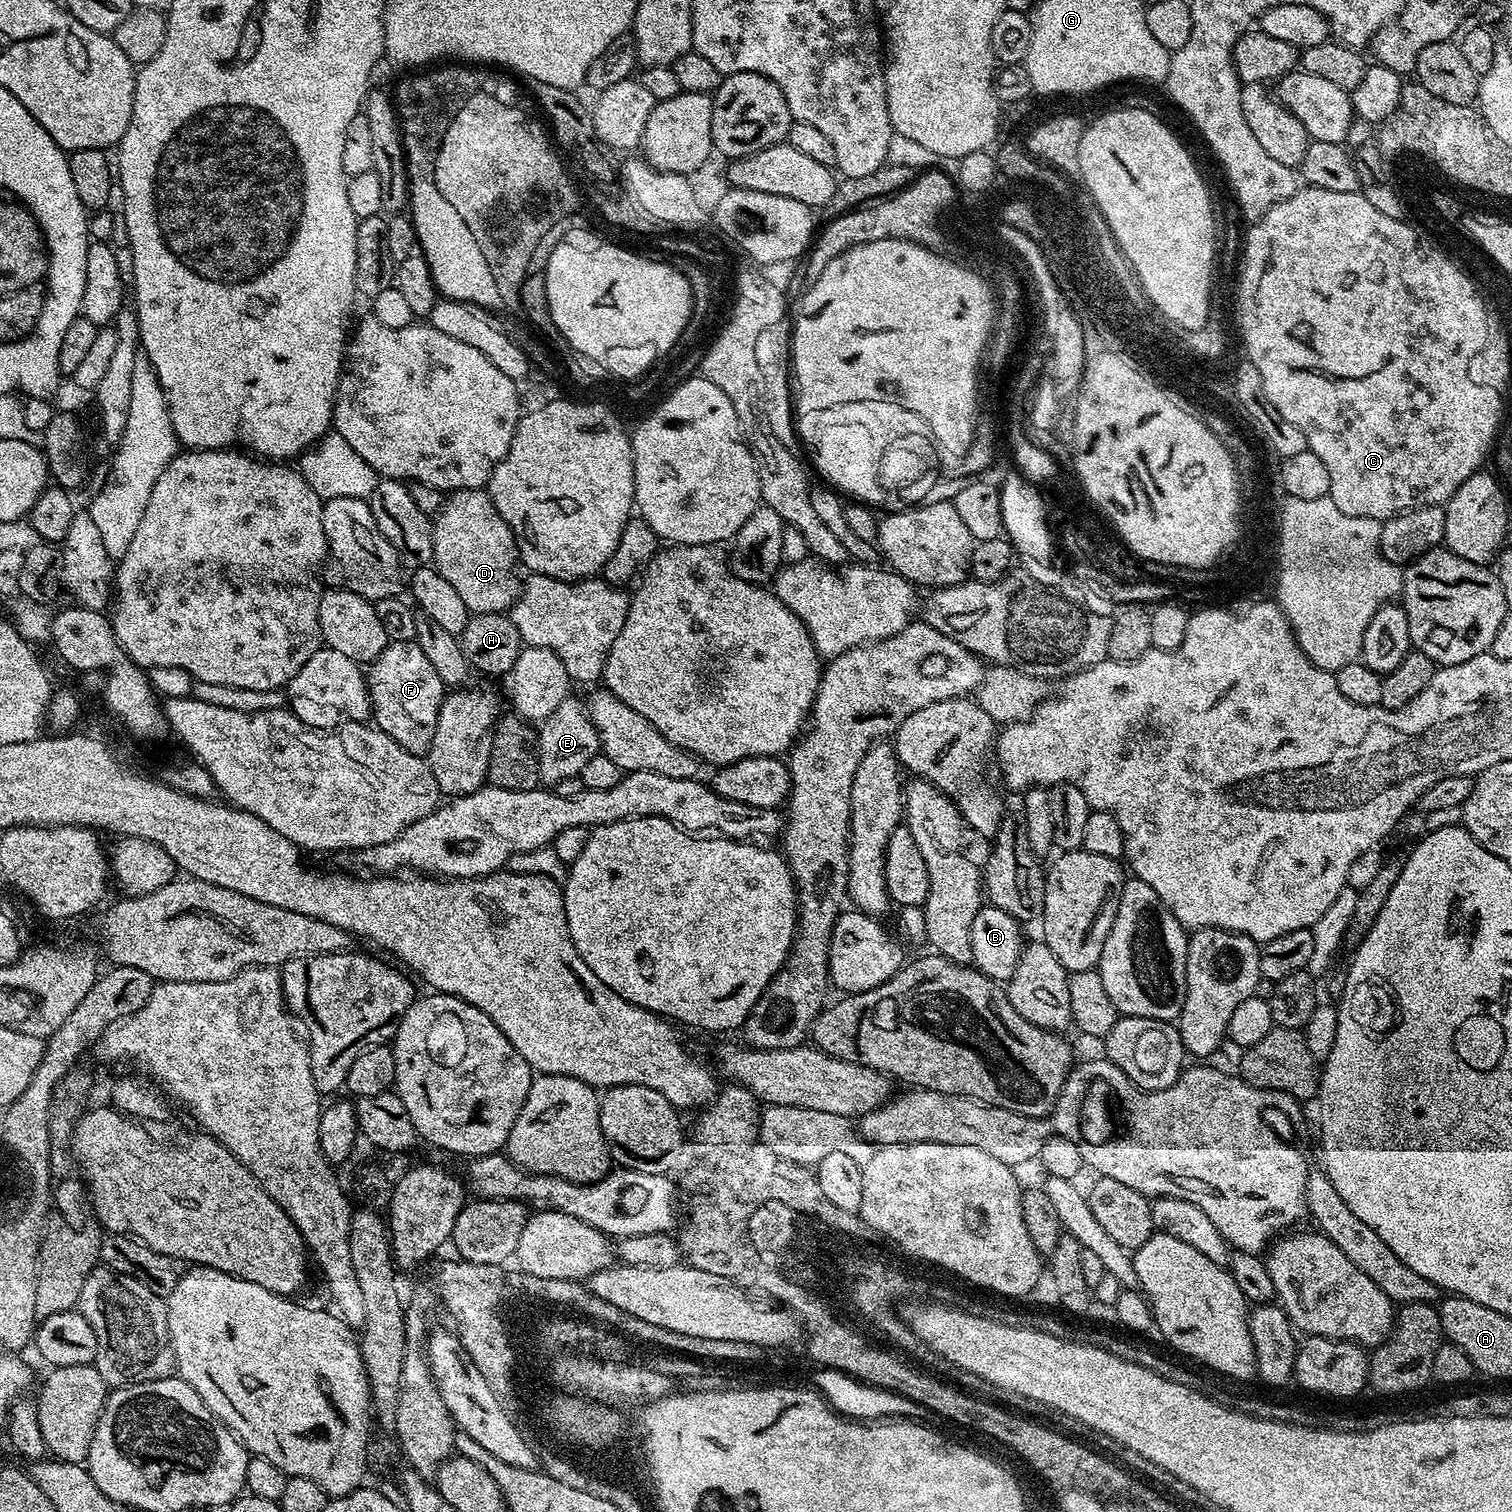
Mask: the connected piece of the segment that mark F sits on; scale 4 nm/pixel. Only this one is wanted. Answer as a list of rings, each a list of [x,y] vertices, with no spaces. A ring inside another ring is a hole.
[[[411,639],[396,640],[384,647],[377,660],[372,661],[366,672],[368,701],[371,719],[398,746],[416,756],[424,756],[434,738],[434,726],[438,722],[438,710],[446,695],[446,686],[438,678],[438,670],[430,664],[430,658]]]

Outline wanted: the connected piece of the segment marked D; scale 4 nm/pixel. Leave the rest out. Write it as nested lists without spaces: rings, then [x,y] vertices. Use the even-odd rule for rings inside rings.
[[[457,488],[455,492],[449,492],[443,497],[442,503],[432,520],[432,559],[437,572],[442,574],[442,578],[446,578],[446,582],[450,582],[450,586],[454,586],[454,590],[458,590],[458,598],[462,598],[462,602],[468,608],[469,613],[477,612],[504,612],[511,605],[512,601],[518,595],[518,584],[516,588],[516,580],[512,577],[512,571],[518,568],[518,557],[516,555],[516,540],[512,537],[510,526],[502,518],[502,514],[498,514],[498,510],[494,506],[494,502],[488,496],[484,488]]]

